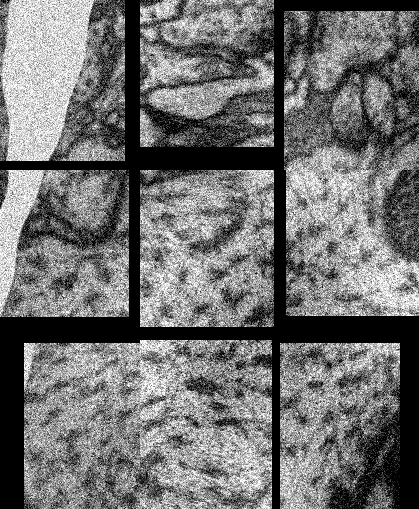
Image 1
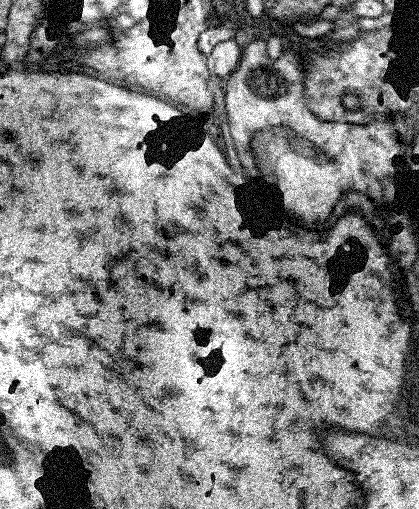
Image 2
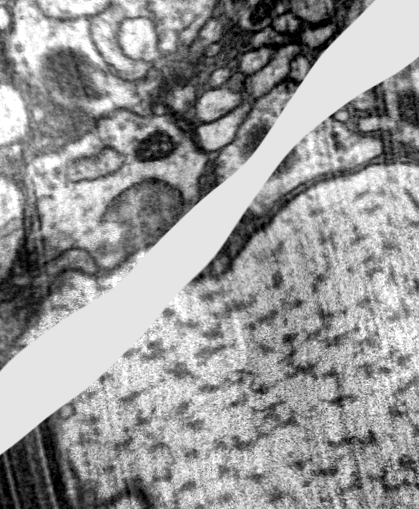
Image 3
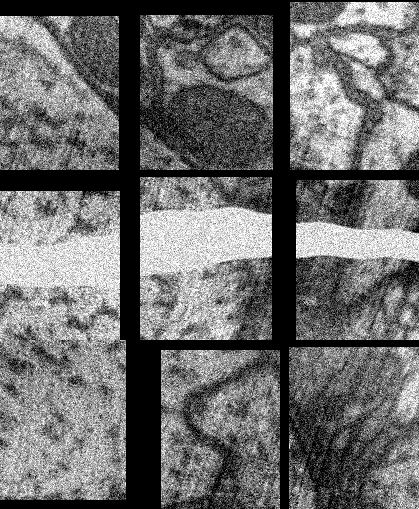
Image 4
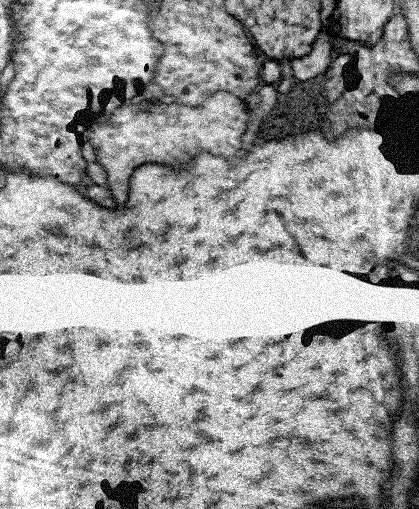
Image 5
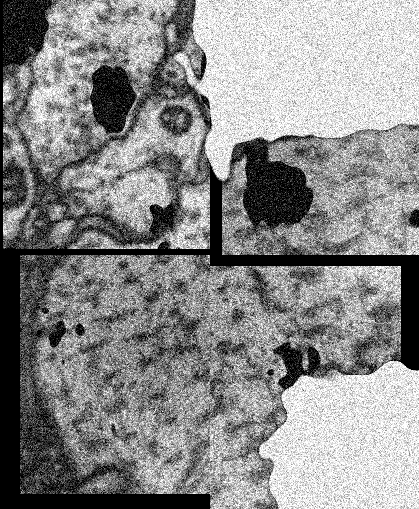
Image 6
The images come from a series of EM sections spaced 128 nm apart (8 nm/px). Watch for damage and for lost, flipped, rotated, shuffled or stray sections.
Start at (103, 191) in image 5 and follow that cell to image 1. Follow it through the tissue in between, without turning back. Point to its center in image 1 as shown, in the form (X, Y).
(55, 226)

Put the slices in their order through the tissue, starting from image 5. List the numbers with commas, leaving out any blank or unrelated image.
5, 1, 6, 2, 3, 4

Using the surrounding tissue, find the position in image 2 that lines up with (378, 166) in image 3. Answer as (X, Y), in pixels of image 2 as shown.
(71, 69)

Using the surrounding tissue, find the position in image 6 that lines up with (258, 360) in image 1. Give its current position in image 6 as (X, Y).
(250, 332)

